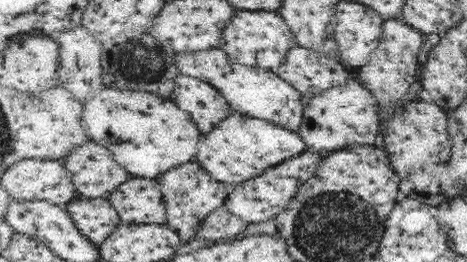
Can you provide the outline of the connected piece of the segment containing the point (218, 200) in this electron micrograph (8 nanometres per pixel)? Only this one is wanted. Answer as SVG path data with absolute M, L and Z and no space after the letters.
M186 163L180 169L166 171L158 177L158 181L166 203L166 219L168 219L166 225L172 227L174 231L180 229L180 225L186 225L188 231L195 228L202 217L206 218L210 212L222 207L226 197L226 185L218 183L206 169L202 169L196 163Z

